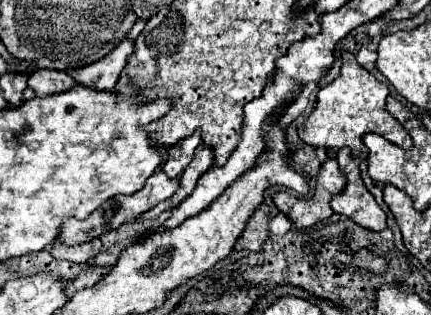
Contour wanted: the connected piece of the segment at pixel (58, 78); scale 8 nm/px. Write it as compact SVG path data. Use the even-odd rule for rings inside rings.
M36 69L28 75L28 85L34 89L36 95L52 95L62 93L72 87L74 79L64 71L54 69Z

